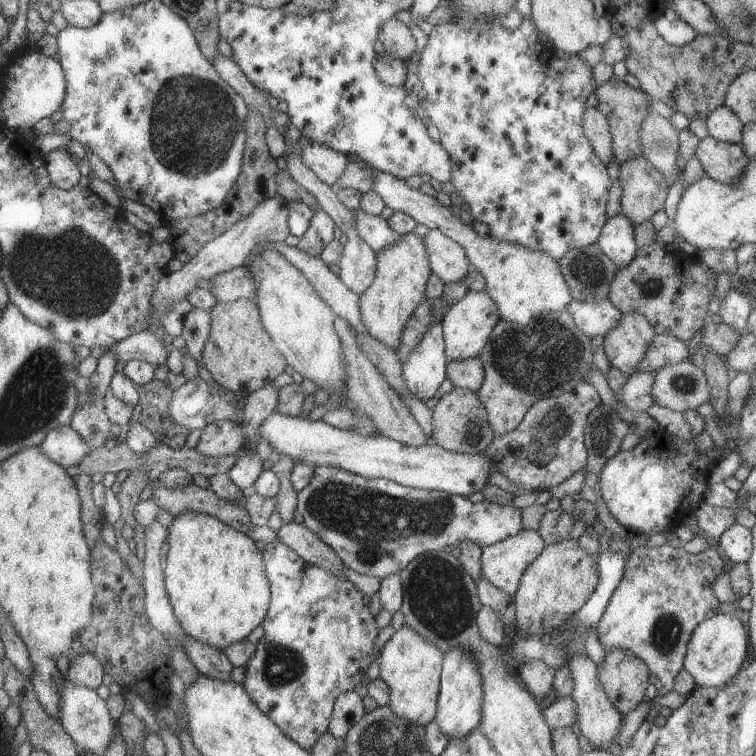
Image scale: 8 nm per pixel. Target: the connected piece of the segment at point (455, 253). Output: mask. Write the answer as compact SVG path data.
M430 229L422 239L430 272L436 274L443 283L455 282L470 272L470 262L464 250L453 239L441 234L440 230Z

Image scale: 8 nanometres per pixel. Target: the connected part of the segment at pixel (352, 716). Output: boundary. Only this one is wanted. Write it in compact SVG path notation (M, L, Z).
M354 691L341 692L336 696L328 720L328 731L337 741L341 740L351 725L365 714L361 700Z

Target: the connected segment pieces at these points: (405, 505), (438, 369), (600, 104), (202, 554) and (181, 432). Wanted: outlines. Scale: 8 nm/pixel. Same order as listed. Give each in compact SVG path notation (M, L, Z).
M315 466L313 472L307 486L296 491L296 510L302 515L302 524L333 550L343 566L359 574L377 576L380 580L403 570L413 558L427 551L458 546L466 540L483 548L523 529L520 510L511 505L496 505L485 500L471 503L467 497L404 487L385 479L363 478L335 467Z
M440 320L433 321L428 324L417 346L401 363L406 389L423 402L437 396L437 388L446 378L447 363Z
M613 76L594 89L594 94L597 98L596 107L607 119L612 136L612 155L617 162L620 164L631 157L642 156L638 140L638 126L644 115L650 112L647 108L648 96L643 91L629 87L627 83Z
M185 511L181 514L175 515L172 519L171 524L168 525L167 529L167 555L163 562L164 574L164 587L167 593L173 614L178 620L180 627L185 635L198 640L199 642L205 643L209 646L217 647L219 650L223 650L226 646L231 643L243 640L247 634L253 630L260 622L262 618L265 618L266 610L270 603L270 588L268 578L265 572L264 560L262 554L257 550L253 541L245 535L245 533L239 532L224 522L218 520L214 516L209 516L205 513L198 513L195 511Z
M151 379L138 388L141 412L138 422L171 449L182 449L189 430L169 418L168 404L173 388L166 381Z

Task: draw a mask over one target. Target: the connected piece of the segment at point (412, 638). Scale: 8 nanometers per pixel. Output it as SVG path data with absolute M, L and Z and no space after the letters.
M403 624L394 630L378 654L379 678L388 686L389 708L399 717L423 728L434 720L440 687L442 652Z

